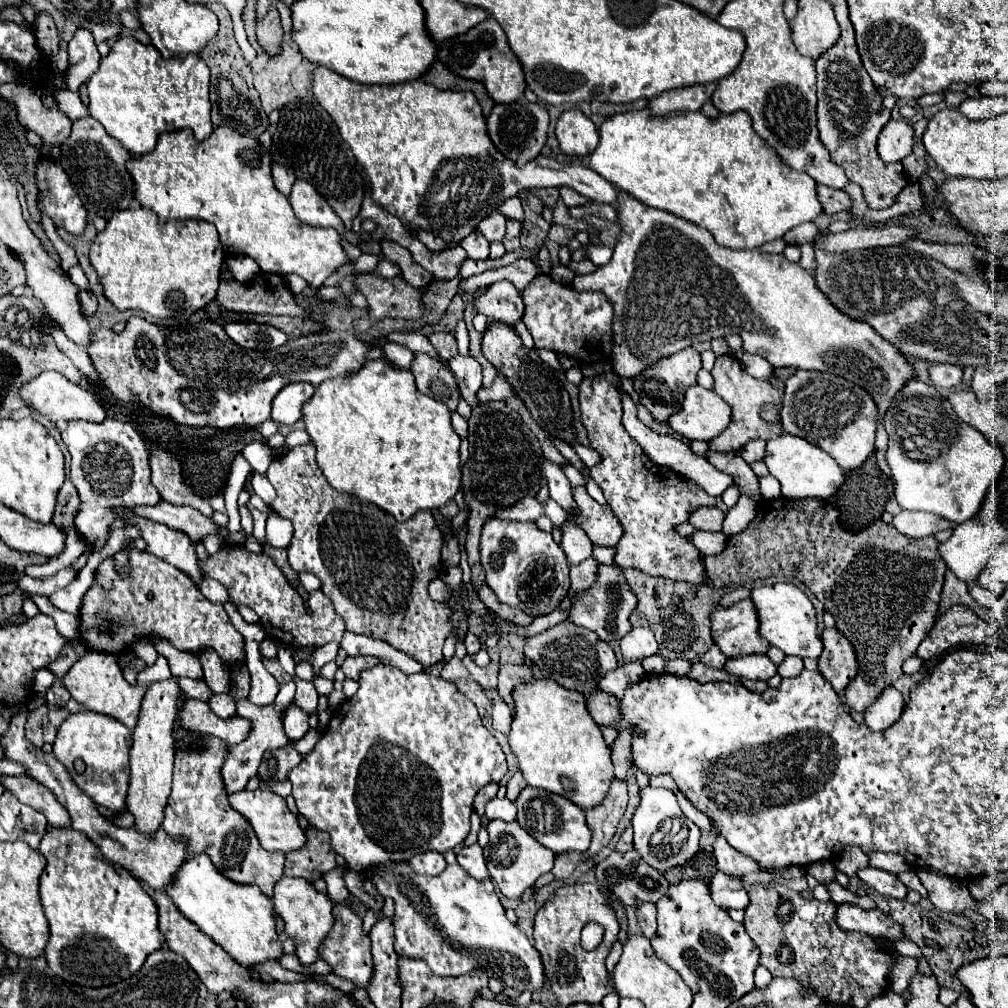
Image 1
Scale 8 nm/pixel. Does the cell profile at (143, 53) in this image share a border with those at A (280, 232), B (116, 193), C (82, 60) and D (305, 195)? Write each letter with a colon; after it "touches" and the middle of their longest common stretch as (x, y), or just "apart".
A: touches (175, 130)
B: touches (111, 135)
C: touches (95, 71)
D: apart

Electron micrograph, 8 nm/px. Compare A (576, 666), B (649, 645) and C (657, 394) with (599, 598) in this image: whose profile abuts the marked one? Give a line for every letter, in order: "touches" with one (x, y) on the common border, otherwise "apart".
A: touches (588, 629)
B: touches (626, 634)
C: apart

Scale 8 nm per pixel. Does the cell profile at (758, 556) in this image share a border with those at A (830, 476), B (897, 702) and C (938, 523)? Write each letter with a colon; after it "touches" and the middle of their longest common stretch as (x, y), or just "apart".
A: touches (802, 498)
B: touches (876, 699)
C: touches (909, 536)

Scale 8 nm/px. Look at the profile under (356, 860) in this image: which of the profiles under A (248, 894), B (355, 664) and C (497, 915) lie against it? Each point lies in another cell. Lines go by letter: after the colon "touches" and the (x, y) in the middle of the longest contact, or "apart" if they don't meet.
A: apart
B: touches (367, 669)
C: touches (386, 862)

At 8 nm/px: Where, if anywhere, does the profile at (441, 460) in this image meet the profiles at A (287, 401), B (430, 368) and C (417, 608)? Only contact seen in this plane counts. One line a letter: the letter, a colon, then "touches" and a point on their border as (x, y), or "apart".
A: touches (306, 402)
B: touches (428, 395)
C: touches (356, 496)

